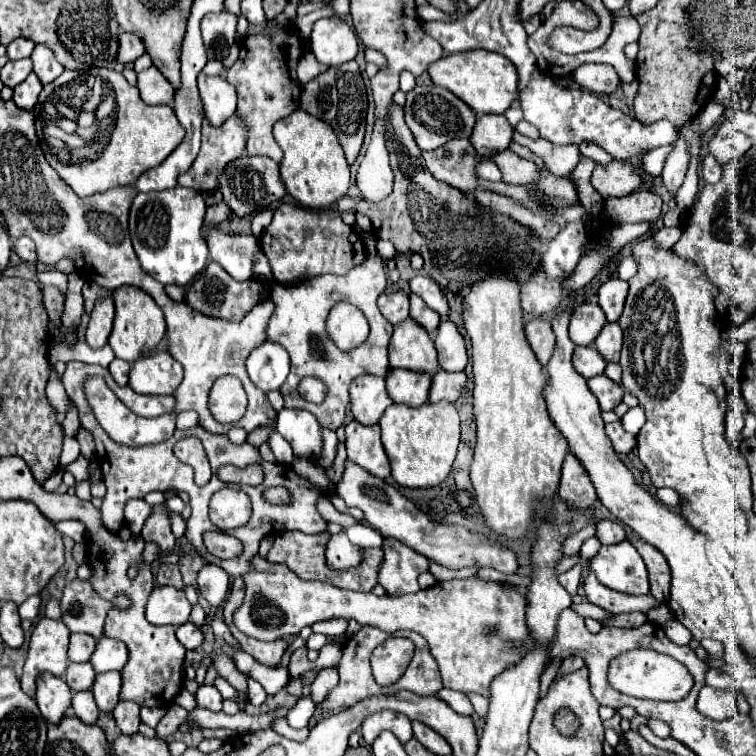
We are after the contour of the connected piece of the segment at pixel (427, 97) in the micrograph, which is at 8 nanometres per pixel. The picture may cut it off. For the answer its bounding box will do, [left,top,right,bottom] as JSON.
[404,86,476,150]

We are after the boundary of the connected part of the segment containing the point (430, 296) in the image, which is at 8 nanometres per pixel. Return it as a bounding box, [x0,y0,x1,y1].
[410,274,448,318]

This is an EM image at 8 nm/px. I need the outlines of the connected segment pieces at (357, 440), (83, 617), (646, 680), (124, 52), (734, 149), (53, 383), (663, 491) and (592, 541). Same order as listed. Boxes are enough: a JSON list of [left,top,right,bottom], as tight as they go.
[[346,420,390,478],[62,580,112,638],[608,649,692,700],[116,33,144,62],[708,120,752,164],[46,366,68,412],[656,488,680,508],[580,536,600,558]]

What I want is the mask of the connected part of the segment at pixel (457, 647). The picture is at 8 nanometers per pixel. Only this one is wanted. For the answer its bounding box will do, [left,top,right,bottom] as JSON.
[234,556,536,698]

